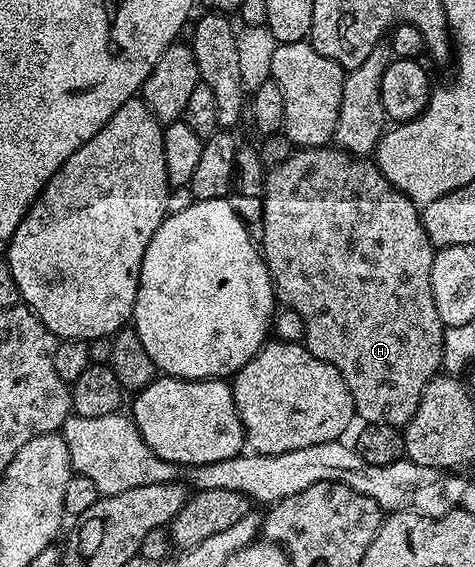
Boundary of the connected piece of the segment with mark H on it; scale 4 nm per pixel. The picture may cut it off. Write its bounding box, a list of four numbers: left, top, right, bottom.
[261,147,443,427]

